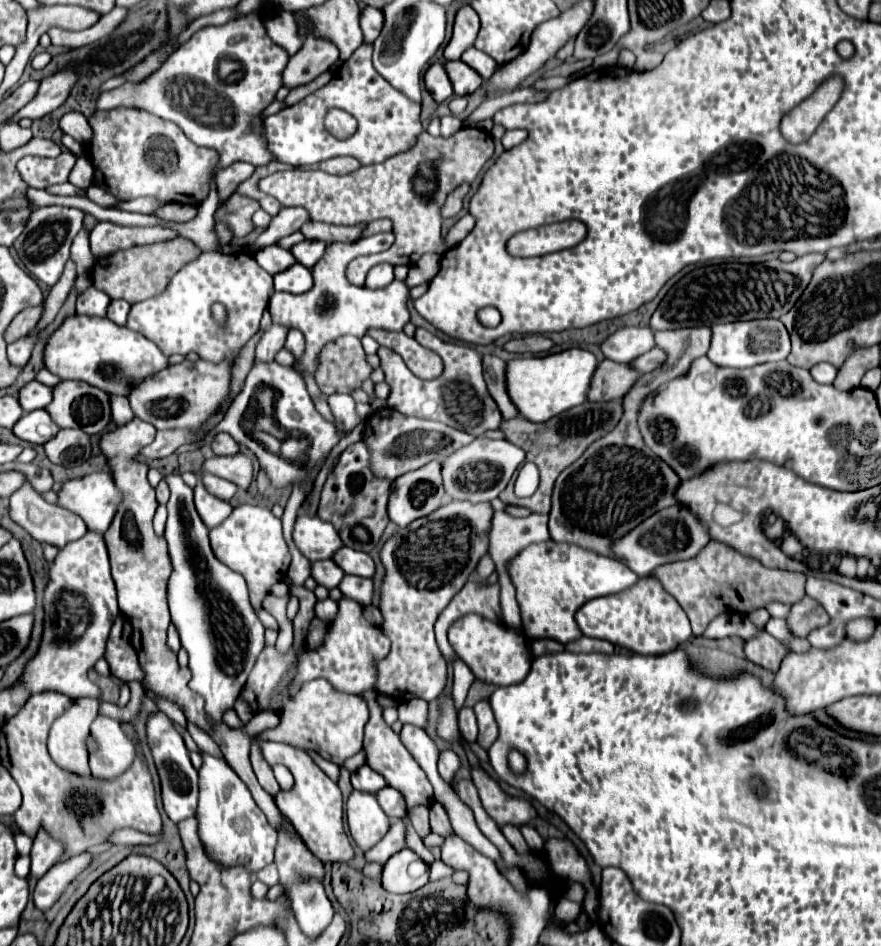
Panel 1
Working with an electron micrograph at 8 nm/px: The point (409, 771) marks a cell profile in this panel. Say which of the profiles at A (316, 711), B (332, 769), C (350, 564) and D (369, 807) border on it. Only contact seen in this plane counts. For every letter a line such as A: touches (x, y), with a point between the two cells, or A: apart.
A: touches (367, 720)
B: apart
C: apart
D: apart

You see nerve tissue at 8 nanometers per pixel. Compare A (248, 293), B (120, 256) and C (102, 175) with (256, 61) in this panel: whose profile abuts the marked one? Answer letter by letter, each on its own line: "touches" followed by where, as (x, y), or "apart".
A: touches (210, 250)
B: touches (191, 241)
C: touches (182, 131)

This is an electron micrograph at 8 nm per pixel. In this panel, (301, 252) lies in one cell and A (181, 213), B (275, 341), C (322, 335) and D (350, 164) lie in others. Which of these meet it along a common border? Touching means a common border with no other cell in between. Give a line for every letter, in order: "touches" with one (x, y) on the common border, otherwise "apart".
A: apart
B: apart
C: touches (320, 259)
D: apart

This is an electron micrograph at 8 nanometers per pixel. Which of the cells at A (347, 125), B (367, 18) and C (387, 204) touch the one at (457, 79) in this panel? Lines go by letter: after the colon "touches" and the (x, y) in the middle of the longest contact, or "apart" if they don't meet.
A: apart
B: apart
C: apart

